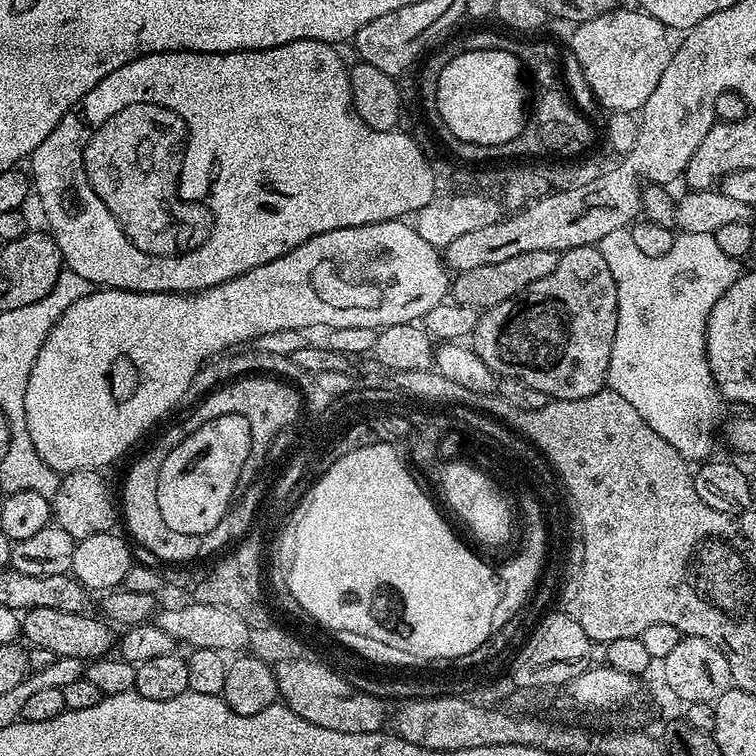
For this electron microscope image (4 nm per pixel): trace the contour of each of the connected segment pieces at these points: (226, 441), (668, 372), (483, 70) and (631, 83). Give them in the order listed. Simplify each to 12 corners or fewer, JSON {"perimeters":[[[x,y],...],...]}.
{"perimeters":[[[214,418],[158,474],[162,522],[199,537],[234,503],[250,422]],[[713,233],[658,258],[598,247],[618,290],[607,387],[685,460],[726,407],[714,302],[742,275]],[[506,50],[460,52],[438,78],[452,140],[498,146],[526,123]],[[619,6],[571,29],[609,113],[639,113],[672,57],[669,29]]]}

